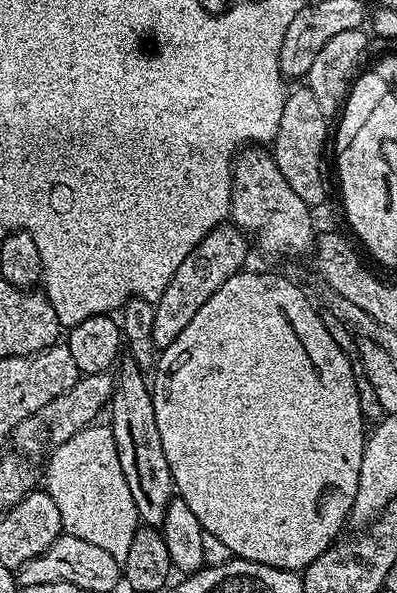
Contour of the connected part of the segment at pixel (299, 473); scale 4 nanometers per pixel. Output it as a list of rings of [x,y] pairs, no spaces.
[[[243,271],[232,275],[232,279],[228,279],[228,283],[224,283],[224,287],[220,287],[216,291],[216,295],[212,295],[212,299],[208,299],[208,303],[204,303],[204,307],[200,307],[200,311],[196,311],[196,316],[192,318],[192,323],[188,323],[188,327],[184,327],[184,331],[180,331],[180,335],[176,335],[176,339],[166,349],[161,350],[158,361],[158,370],[152,375],[152,392],[154,395],[154,410],[156,411],[156,427],[160,427],[160,443],[164,443],[164,455],[168,459],[168,467],[172,471],[172,479],[174,480],[174,488],[177,496],[180,496],[188,503],[188,507],[192,507],[196,519],[200,519],[203,529],[207,533],[216,535],[216,539],[220,539],[220,543],[224,543],[224,547],[228,547],[228,551],[235,558],[240,560],[248,560],[252,563],[267,564],[268,567],[290,569],[295,571],[305,570],[306,566],[311,565],[322,552],[330,548],[335,541],[339,540],[342,528],[347,528],[350,520],[350,512],[352,511],[352,503],[356,499],[356,487],[360,483],[360,459],[362,452],[366,446],[367,430],[362,430],[364,426],[364,418],[360,411],[360,399],[358,398],[358,382],[356,380],[356,369],[350,366],[350,361],[346,358],[344,350],[338,346],[336,338],[330,334],[328,326],[322,322],[320,314],[314,310],[312,302],[306,298],[306,293],[294,281],[289,281],[286,277],[281,277],[278,273],[249,273]]]

